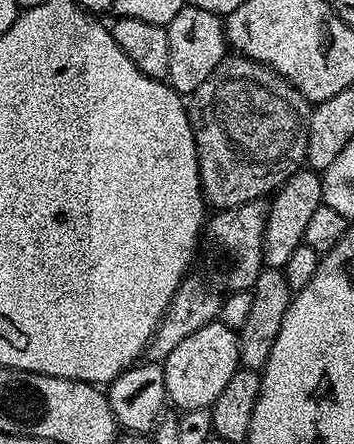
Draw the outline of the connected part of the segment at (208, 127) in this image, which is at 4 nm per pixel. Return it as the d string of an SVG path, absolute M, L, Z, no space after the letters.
M238 54L228 55L217 66L217 70L208 80L201 82L197 90L190 93L189 103L187 104L187 117L191 119L191 129L195 135L195 145L197 146L197 158L199 159L199 187L203 190L203 199L208 205L212 204L212 209L222 210L224 208L236 208L245 202L262 200L270 197L276 190L282 188L283 184L294 172L304 167L307 159L307 129L309 121L308 109L305 107L305 101L292 84L287 83L282 78L270 78L271 80L258 80L255 76L268 75L269 69L263 64L258 64L256 60L250 60L247 56Z

